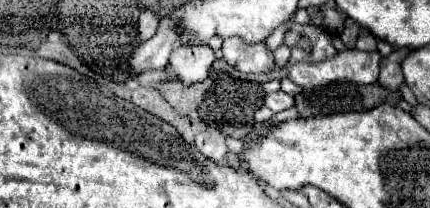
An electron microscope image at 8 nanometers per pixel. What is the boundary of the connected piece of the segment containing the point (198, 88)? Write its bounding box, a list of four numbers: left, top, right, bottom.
[160,70,216,114]

